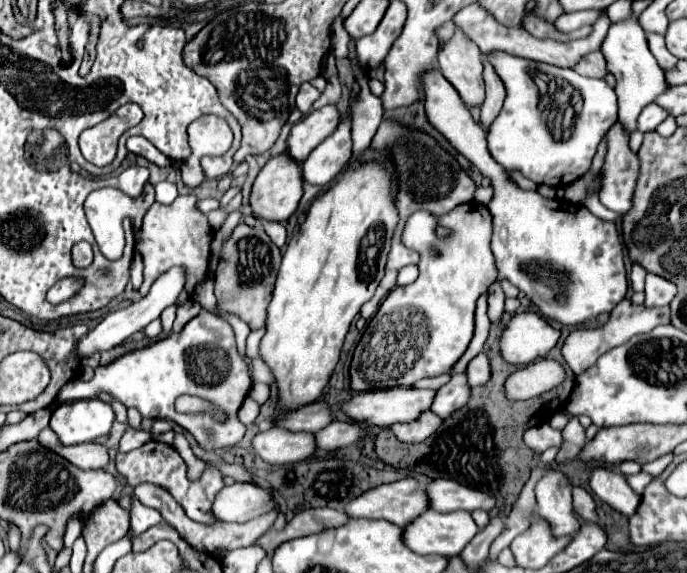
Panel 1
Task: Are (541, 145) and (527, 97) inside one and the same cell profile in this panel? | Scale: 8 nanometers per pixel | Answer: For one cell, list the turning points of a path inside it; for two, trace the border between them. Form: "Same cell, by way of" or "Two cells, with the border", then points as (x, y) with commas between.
Same cell, by way of (531, 121)

